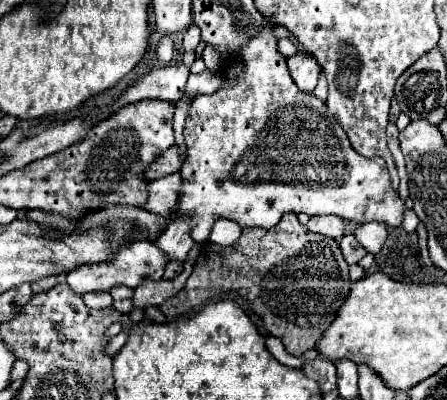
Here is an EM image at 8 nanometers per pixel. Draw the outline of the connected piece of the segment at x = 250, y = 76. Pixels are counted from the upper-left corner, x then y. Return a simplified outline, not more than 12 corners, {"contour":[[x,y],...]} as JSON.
{"contour":[[273,23],[193,99],[179,215],[397,227],[385,159],[297,89]]}

